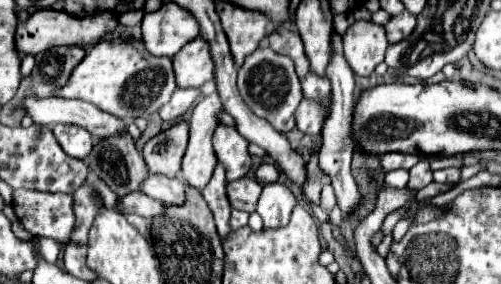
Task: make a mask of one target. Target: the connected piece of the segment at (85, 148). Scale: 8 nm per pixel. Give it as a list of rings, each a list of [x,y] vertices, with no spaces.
[[[55,125],[51,131],[69,157],[85,159],[93,149],[95,139],[87,129],[79,129],[79,125]]]

